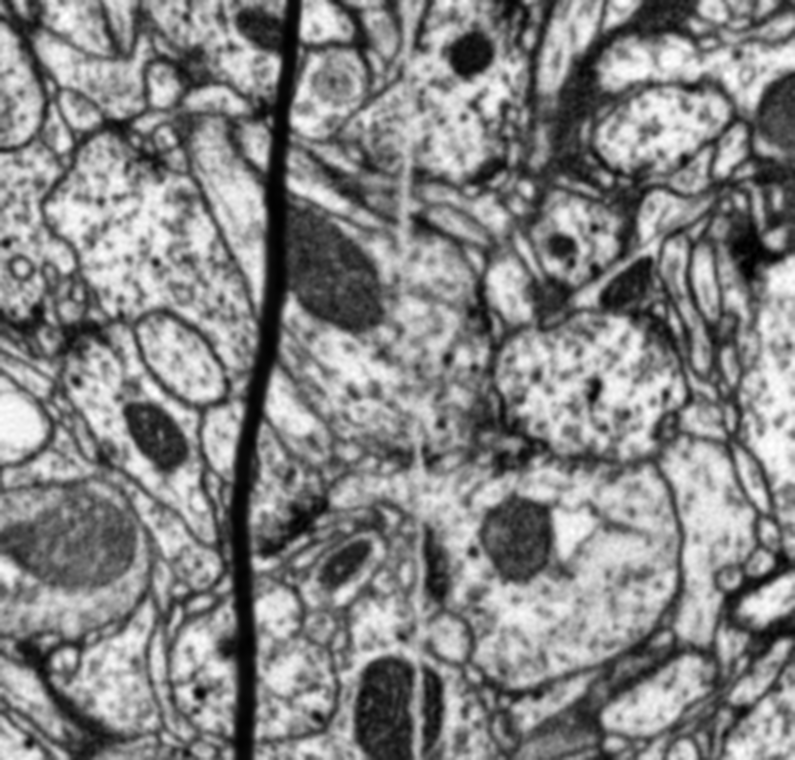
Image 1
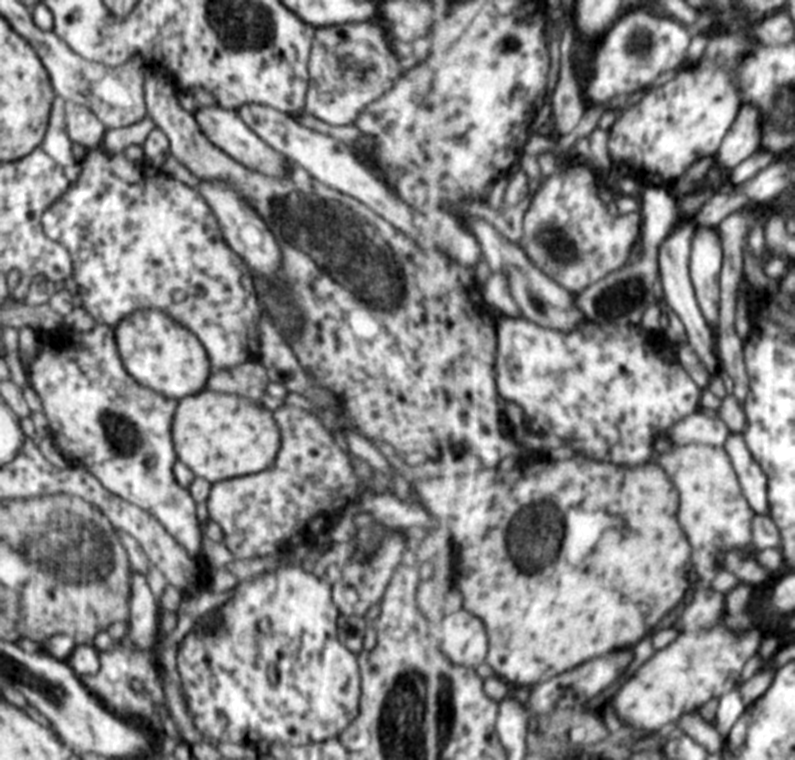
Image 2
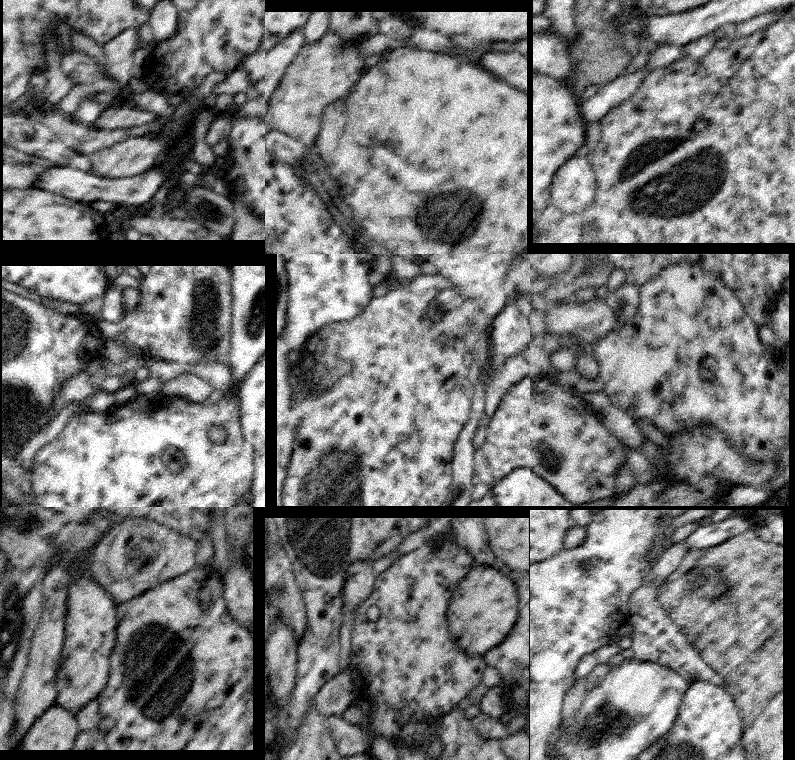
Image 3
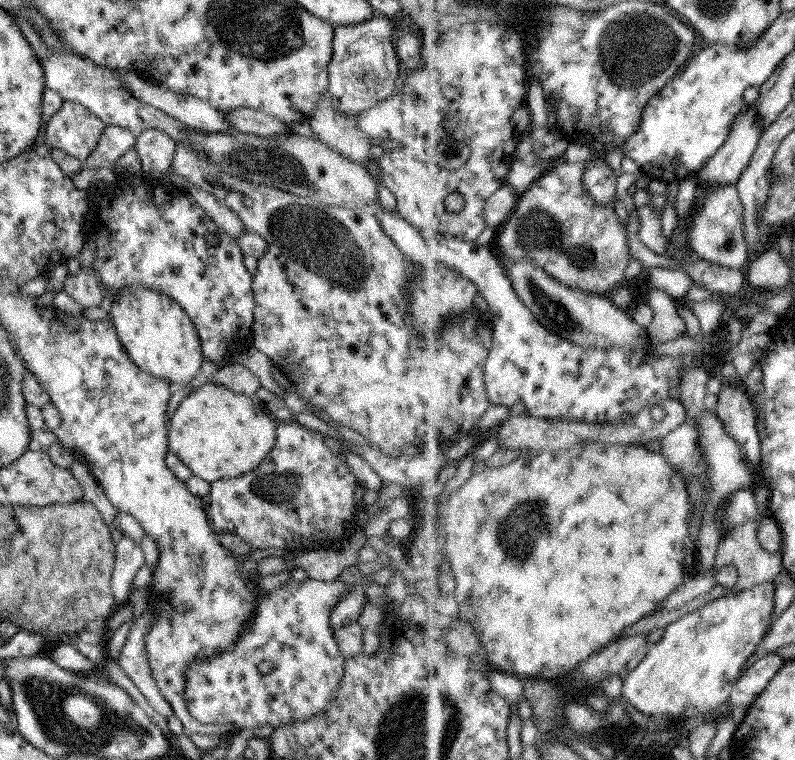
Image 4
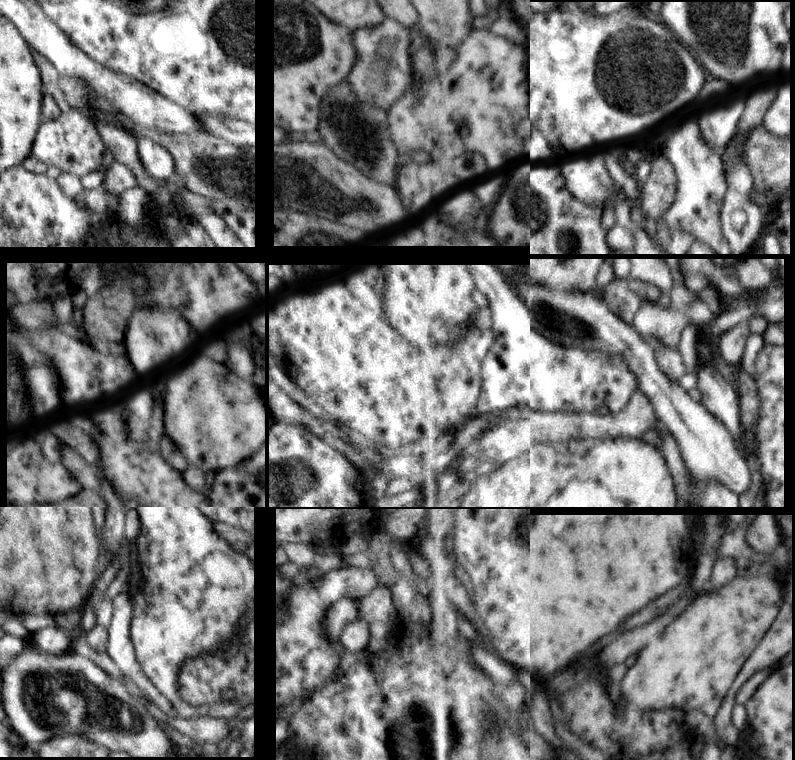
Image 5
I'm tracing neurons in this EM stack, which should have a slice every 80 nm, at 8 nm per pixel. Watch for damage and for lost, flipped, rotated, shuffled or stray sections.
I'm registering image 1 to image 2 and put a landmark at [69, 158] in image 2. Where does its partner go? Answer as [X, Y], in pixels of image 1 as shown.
[71, 149]

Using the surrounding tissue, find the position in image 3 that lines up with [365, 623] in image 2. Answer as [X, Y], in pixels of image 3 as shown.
[607, 296]

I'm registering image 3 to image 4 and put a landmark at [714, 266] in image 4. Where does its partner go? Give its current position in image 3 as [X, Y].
[151, 154]

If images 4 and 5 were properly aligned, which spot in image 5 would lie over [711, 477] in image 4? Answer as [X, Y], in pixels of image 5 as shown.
[695, 473]

